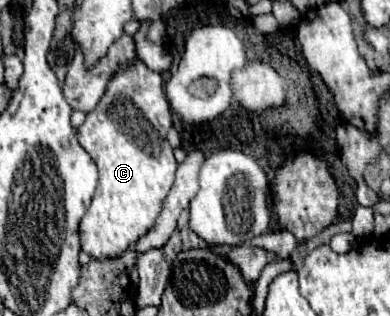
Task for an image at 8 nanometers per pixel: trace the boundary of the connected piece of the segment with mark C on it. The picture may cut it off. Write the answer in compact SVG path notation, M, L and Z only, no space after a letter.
M140 58L130 60L124 68L118 68L114 72L98 106L86 114L86 122L78 128L78 142L92 156L100 174L94 198L80 224L82 250L92 258L102 260L102 258L120 256L156 222L162 210L162 202L172 188L174 172L178 166L166 138L170 126L172 126L172 112L164 96L164 80L160 72L148 70L148 66Z

